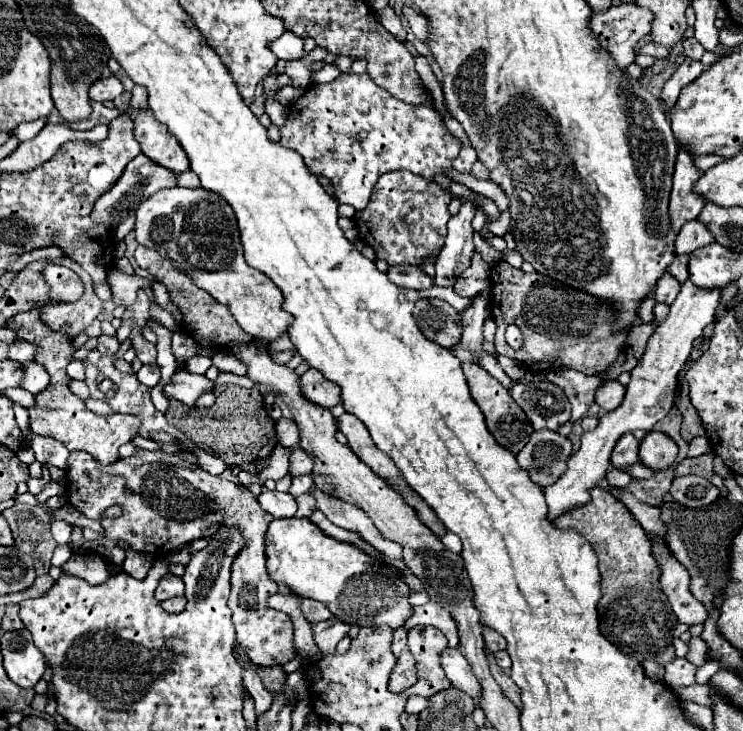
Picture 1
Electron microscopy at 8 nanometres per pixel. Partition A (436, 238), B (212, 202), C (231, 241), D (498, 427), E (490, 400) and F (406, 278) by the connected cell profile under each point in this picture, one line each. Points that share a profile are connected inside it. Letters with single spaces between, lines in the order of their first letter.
A
B C
D E
F

